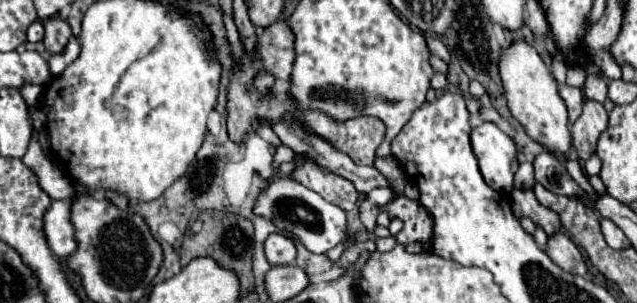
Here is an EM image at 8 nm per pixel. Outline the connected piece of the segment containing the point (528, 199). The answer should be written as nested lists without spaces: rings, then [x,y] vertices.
[[[513,190],[513,192],[511,192],[511,200],[513,200],[513,212],[515,212],[517,218],[529,216],[535,224],[543,226],[543,230],[545,230],[549,236],[559,230],[559,226],[561,226],[559,216],[555,216],[555,212],[545,210],[545,208],[537,202],[533,190],[521,190],[521,192]]]

